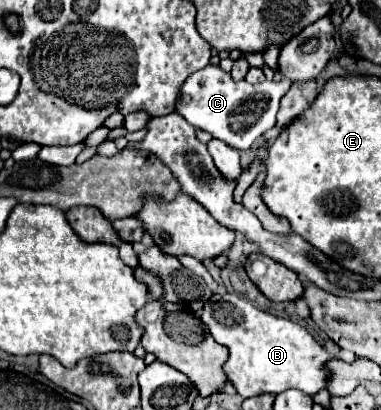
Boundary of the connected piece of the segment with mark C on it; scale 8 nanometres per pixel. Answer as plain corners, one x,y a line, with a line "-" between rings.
208,65
186,79
186,83
182,85
182,95
178,97
176,111
190,125
208,131
214,139
220,139
234,149
248,149
258,137
262,137
264,131
274,127
278,103
292,85
294,83
290,79
264,81
256,85
250,85
246,81
234,83
230,73
222,71
220,67

